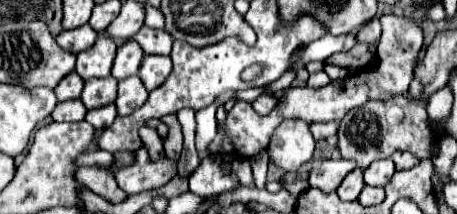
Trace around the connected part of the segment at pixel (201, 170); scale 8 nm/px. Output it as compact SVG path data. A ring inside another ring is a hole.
M207 154L195 172L189 176L189 190L193 194L201 194L205 198L219 196L223 192L231 192L239 188L239 180L221 170L221 156Z

